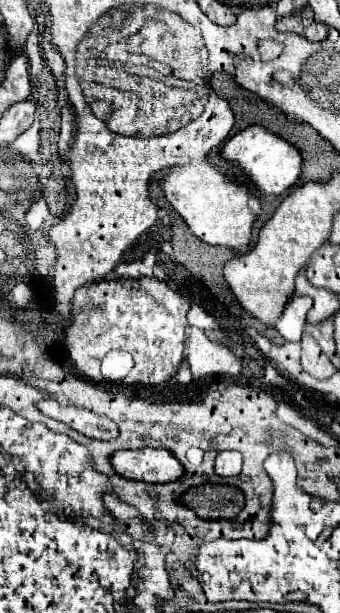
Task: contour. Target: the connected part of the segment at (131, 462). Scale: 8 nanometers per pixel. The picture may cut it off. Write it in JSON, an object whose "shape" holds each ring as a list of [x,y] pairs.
{"shape":[[[163,448],[151,450],[117,450],[109,458],[113,470],[127,480],[173,482],[183,478],[183,466]]]}

